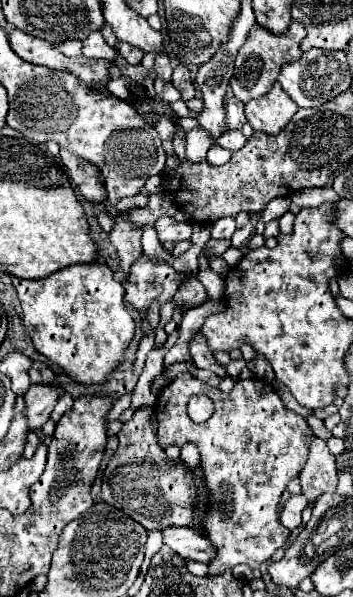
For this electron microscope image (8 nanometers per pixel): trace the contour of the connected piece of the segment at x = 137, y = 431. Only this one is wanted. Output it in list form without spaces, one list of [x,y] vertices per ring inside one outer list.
[[[153,407],[135,411],[133,419],[117,433],[117,439],[119,447],[103,471],[101,501],[133,517],[147,531],[165,529],[169,525],[191,525],[193,499],[197,493],[193,487],[193,475],[181,463],[177,467],[165,463],[163,449],[157,443],[157,419]]]

